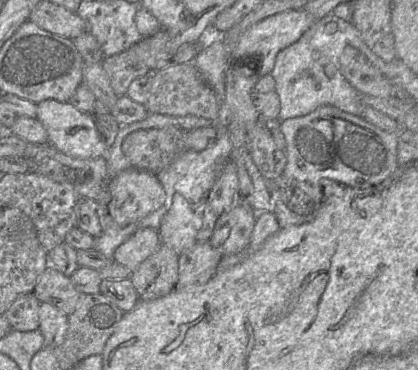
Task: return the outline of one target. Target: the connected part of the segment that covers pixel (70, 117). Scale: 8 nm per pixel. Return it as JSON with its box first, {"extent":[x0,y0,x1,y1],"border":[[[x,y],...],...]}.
{"extent":[36,99,109,159],"border":[[[47,99],[37,103],[36,118],[47,132],[48,143],[59,151],[80,159],[106,157],[109,147],[99,135],[93,117],[77,110],[70,102]]]}

